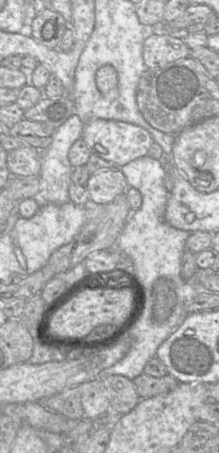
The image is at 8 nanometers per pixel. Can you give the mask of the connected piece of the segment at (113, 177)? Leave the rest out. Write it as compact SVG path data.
M104 169L91 174L85 187L90 203L97 205L112 202L129 188L125 176L119 169Z

